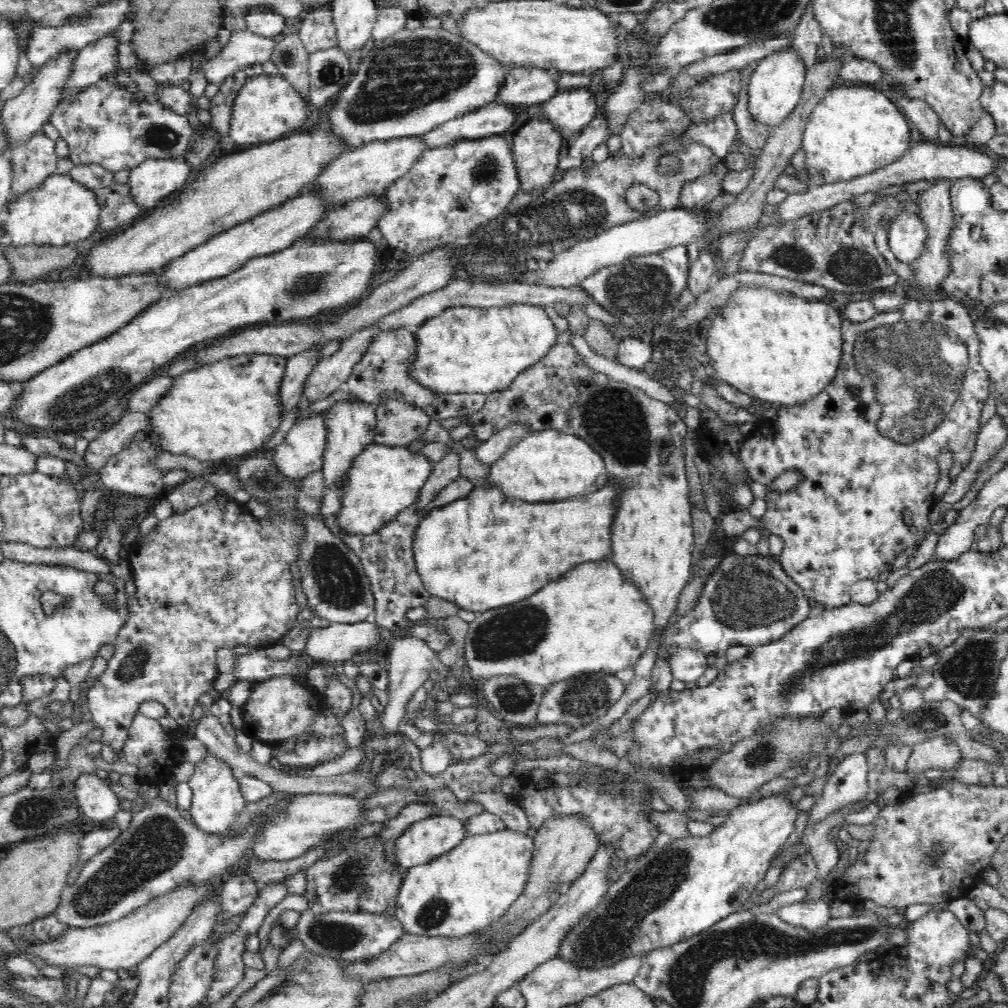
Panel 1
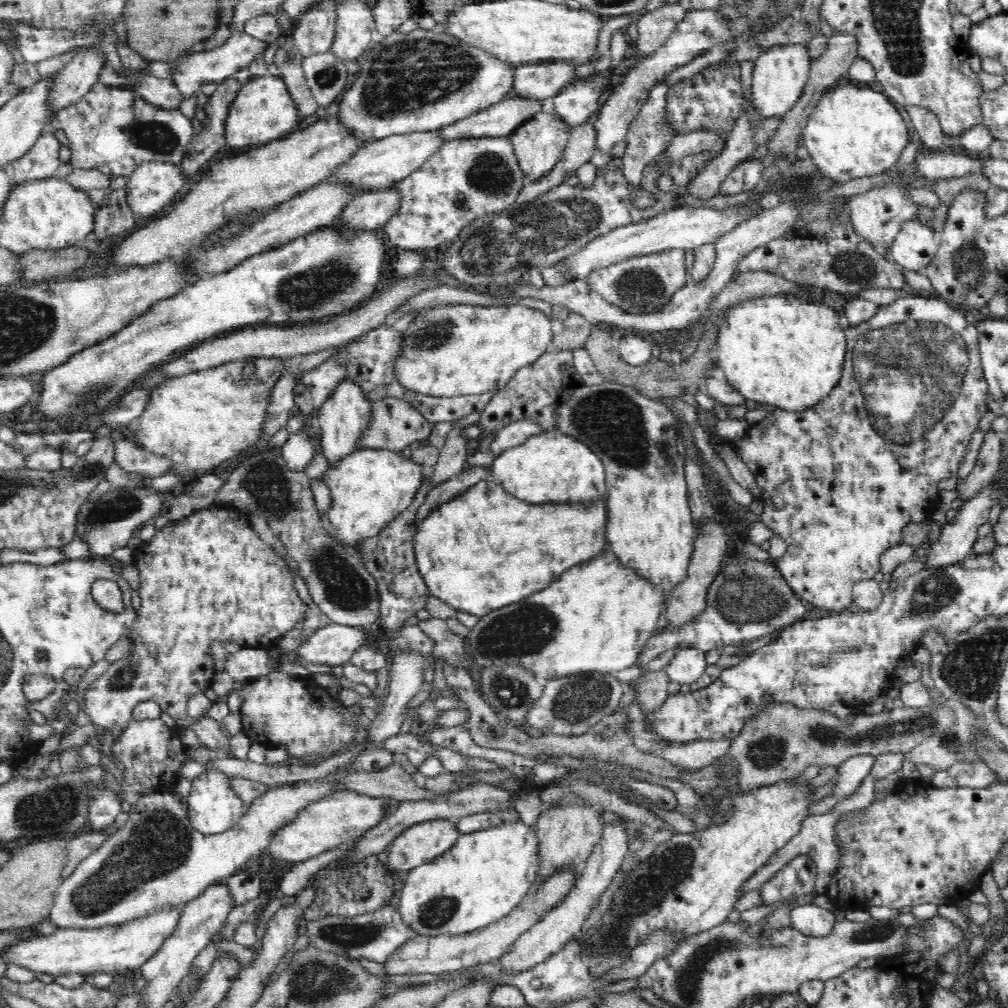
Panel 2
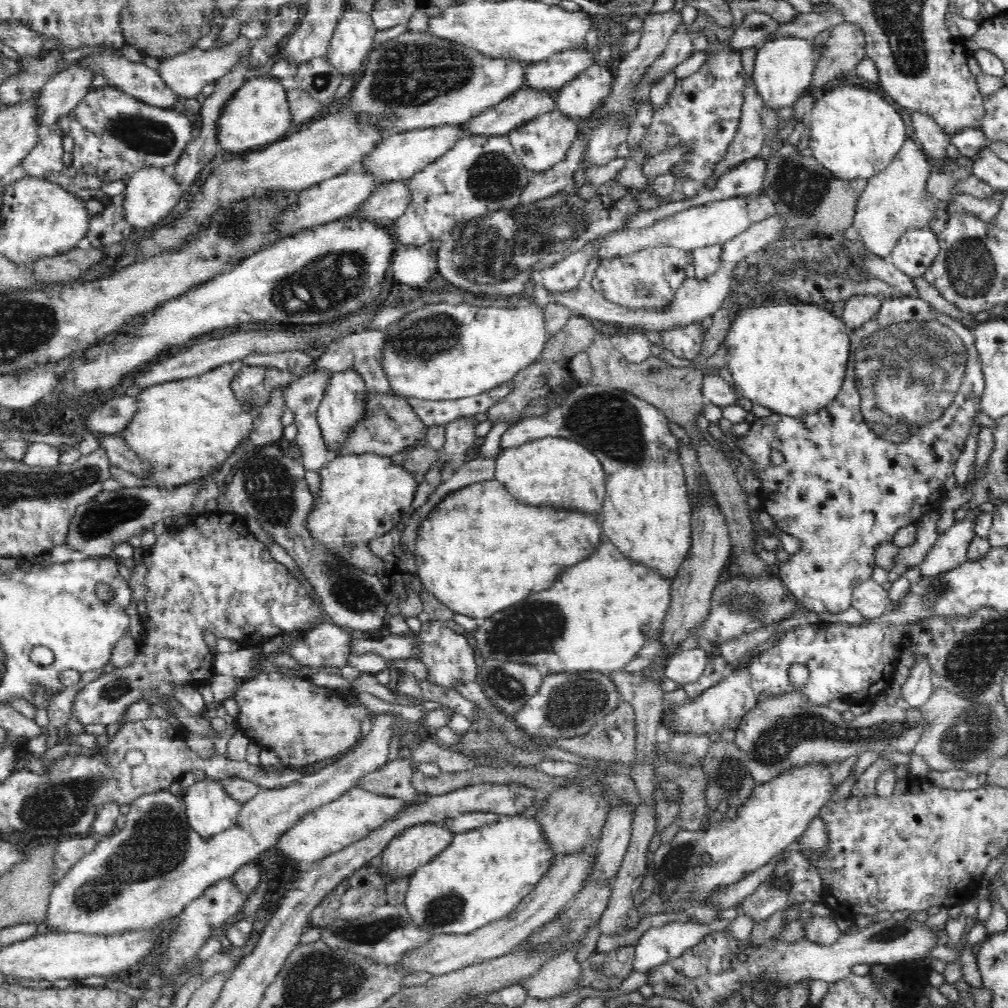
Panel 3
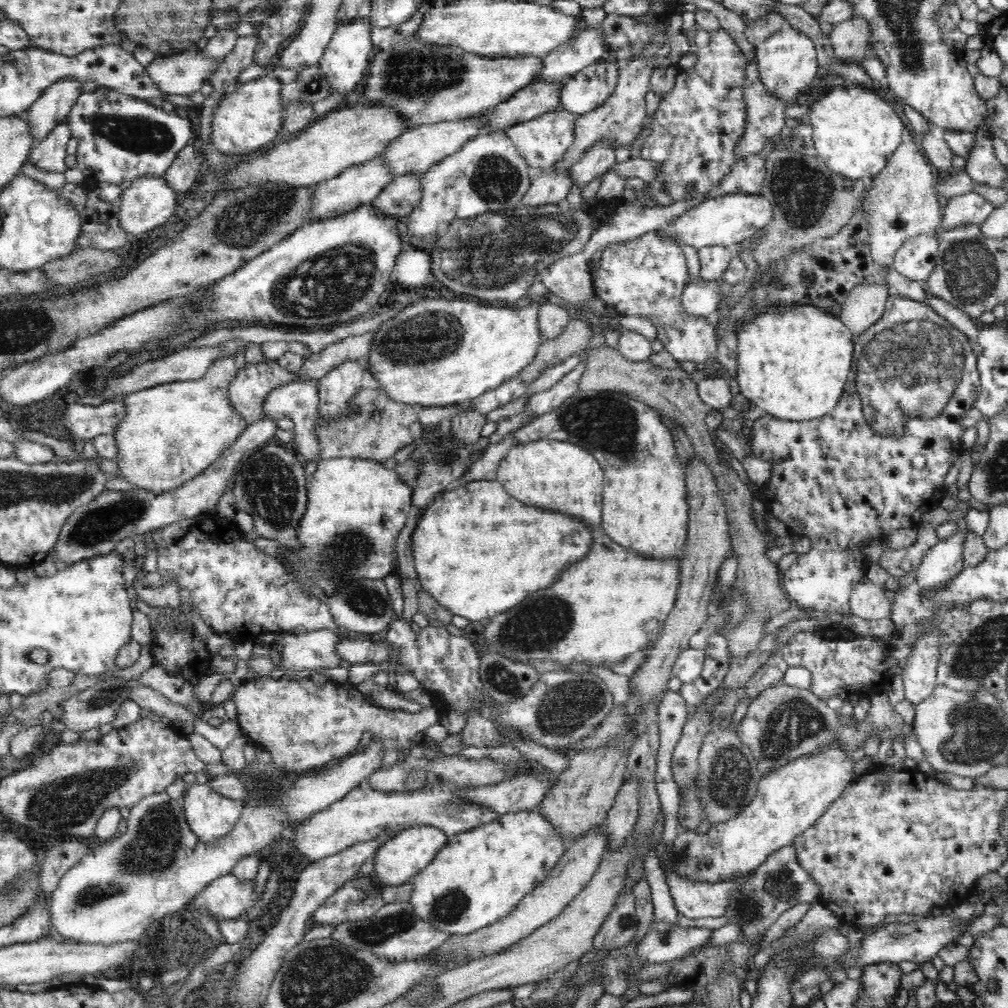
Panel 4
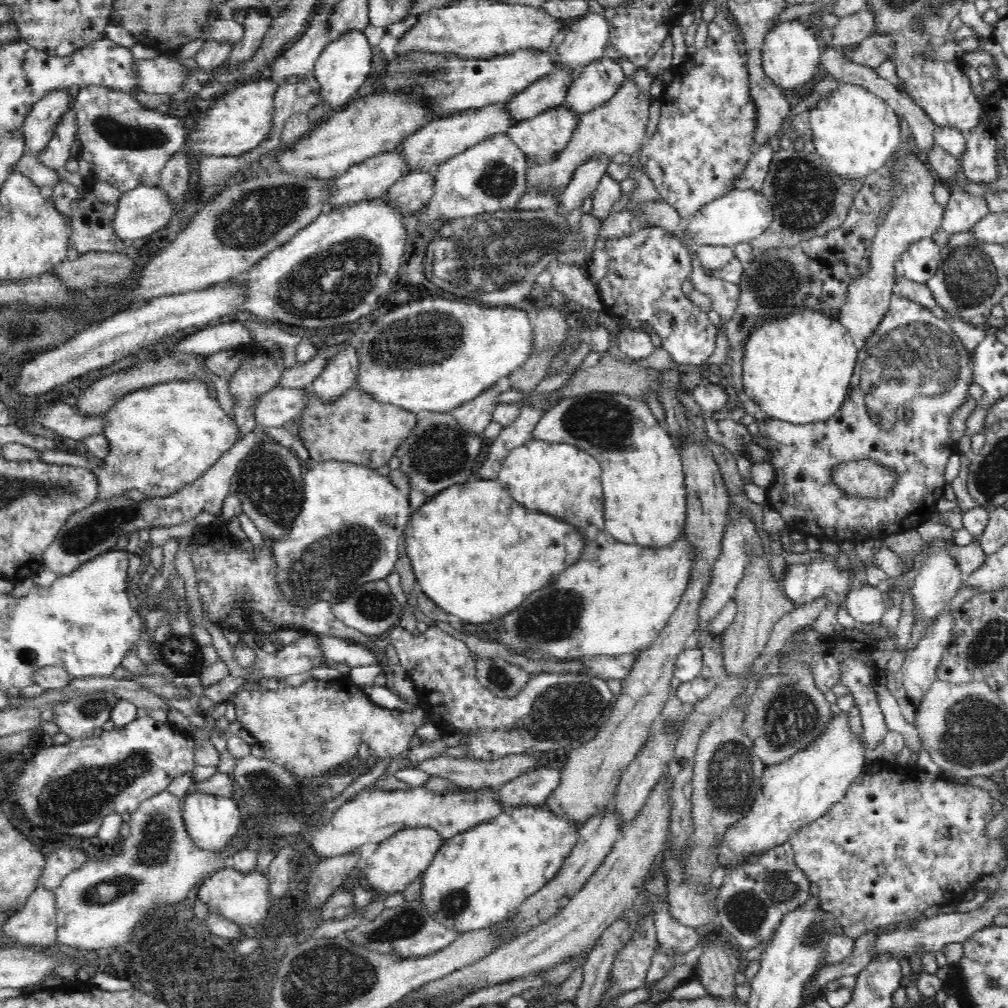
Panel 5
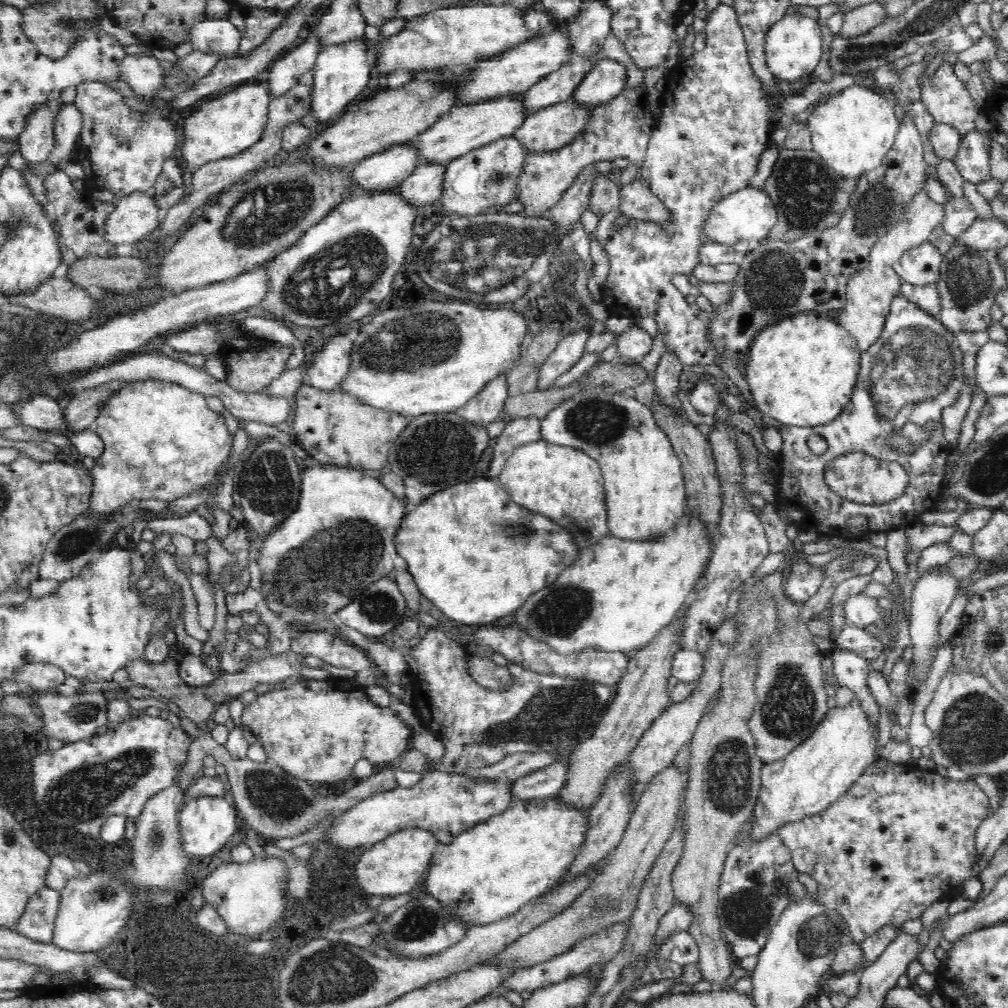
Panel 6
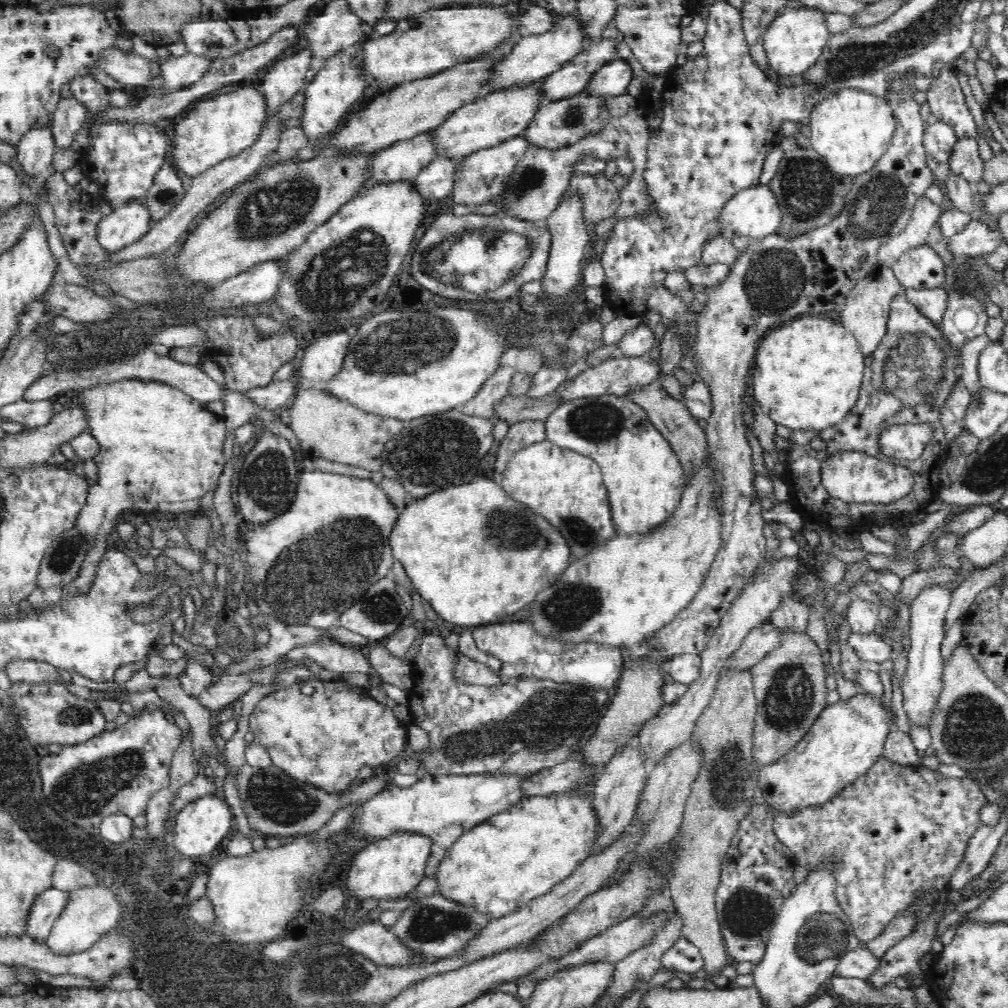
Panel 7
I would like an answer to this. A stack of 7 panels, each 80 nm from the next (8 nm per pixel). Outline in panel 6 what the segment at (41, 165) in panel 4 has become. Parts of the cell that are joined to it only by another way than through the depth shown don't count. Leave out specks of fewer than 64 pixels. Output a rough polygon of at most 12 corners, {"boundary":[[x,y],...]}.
{"boundary":[[74,103],[56,116],[54,150],[48,164],[67,166],[81,130]]}

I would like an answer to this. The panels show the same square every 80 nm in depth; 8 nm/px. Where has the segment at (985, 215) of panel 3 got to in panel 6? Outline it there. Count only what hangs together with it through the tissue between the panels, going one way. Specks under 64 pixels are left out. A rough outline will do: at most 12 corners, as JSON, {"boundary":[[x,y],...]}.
{"boundary":[[965,196],[953,197],[945,208],[941,226],[955,238],[978,218]]}

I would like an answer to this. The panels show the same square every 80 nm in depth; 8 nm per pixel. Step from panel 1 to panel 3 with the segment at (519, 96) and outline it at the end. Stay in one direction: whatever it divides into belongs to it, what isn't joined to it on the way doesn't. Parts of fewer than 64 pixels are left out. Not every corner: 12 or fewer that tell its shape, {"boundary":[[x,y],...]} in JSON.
{"boundary":[[594,48],[527,64],[522,87],[558,93],[594,64]]}

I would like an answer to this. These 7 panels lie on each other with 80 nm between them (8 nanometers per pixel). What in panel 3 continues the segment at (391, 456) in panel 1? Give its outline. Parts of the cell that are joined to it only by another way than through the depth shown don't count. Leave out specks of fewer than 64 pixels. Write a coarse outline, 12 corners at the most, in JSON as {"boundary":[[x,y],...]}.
{"boundary":[[390,455],[319,472],[308,531],[376,575],[369,540],[411,510],[418,479]]}

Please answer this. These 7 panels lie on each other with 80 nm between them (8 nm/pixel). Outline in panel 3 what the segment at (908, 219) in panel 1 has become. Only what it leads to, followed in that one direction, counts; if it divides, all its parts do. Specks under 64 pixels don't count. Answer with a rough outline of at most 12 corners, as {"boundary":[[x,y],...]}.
{"boundary":[[929,227],[906,229],[889,260],[923,276],[939,252]]}

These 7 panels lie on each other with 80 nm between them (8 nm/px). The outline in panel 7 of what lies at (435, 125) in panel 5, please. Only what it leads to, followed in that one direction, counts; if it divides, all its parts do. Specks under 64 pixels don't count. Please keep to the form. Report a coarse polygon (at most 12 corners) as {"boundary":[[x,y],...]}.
{"boundary":[[537,81],[483,92],[431,131],[436,158],[458,161],[521,136]]}

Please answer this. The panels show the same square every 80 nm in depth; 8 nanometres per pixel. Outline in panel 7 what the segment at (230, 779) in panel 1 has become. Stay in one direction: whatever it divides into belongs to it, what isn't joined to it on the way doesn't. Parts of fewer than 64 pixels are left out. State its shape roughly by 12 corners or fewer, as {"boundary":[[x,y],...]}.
{"boundary":[[206,794],[177,812],[172,845],[194,858],[216,852],[234,815]]}

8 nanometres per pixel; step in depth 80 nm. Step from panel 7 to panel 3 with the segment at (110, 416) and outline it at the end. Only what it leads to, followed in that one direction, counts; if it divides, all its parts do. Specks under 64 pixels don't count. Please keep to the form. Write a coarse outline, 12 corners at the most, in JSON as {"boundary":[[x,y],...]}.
{"boundary":[[242,360],[136,396],[119,435],[173,488],[226,468],[263,408]]}

